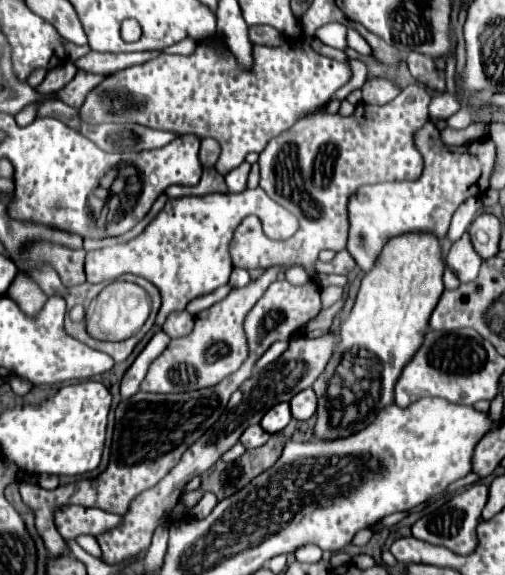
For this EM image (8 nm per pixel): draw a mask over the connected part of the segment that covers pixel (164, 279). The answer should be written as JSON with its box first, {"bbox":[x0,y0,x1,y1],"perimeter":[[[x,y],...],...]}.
{"bbox":[85,187,299,327],"perimeter":[[[259,187],[243,193],[211,193],[203,197],[169,199],[139,237],[123,245],[89,251],[85,259],[87,281],[101,283],[103,279],[117,279],[125,273],[145,277],[161,293],[161,309],[155,319],[155,325],[161,327],[171,311],[183,311],[191,299],[227,285],[233,271],[229,255],[231,237],[239,227],[239,221],[249,215],[259,217],[265,234],[271,239],[289,239],[299,227],[297,219],[271,201]]]}

